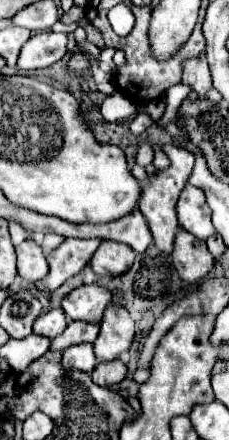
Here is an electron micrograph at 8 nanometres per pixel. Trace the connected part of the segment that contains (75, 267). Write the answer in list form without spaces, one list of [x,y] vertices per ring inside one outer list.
[[[65,238],[65,242],[47,254],[47,262],[51,266],[49,276],[37,282],[39,290],[57,290],[65,280],[79,274],[91,260],[93,252],[99,248],[101,238],[93,240],[79,240],[79,238]]]

